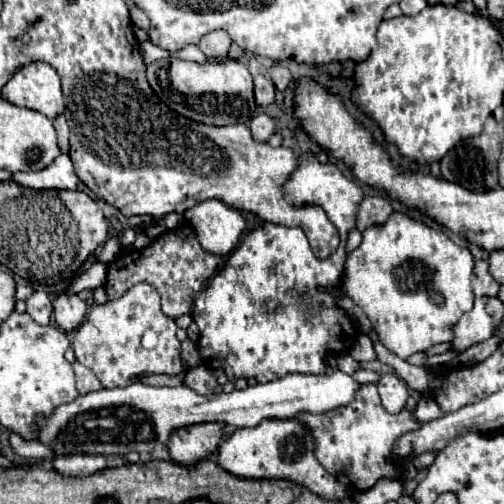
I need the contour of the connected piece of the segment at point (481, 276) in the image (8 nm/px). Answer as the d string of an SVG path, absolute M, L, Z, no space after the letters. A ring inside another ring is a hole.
M480 259L476 261L474 265L474 273L472 273L472 289L474 289L474 295L476 297L482 297L482 295L498 295L498 289L500 285L492 279L490 271L488 271L488 261Z

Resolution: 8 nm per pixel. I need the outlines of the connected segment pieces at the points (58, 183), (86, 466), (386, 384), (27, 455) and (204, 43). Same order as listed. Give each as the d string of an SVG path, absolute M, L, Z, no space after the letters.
M60 153L48 167L32 173L14 173L16 183L30 189L76 189L78 177L66 153Z
M66 455L56 457L52 465L64 475L92 475L106 469L108 459L104 455Z
M380 373L376 387L380 393L382 405L384 409L388 409L388 413L398 413L400 409L404 409L408 399L408 387L396 373Z
M10 433L9 441L14 452L25 459L48 459L54 457L52 449L48 449L46 445L40 445L38 441L26 441L16 433Z
M218 29L218 31L210 31L208 35L204 35L198 43L200 51L206 53L208 57L226 57L228 55L228 49L230 49L230 37L226 31Z

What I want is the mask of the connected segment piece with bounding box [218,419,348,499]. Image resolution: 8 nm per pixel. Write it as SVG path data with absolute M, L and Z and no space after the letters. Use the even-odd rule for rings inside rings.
M264 419L256 427L242 427L234 431L220 447L220 467L236 473L238 477L252 479L292 479L312 493L324 499L344 499L348 497L346 487L336 481L314 455L314 437L308 427L296 419Z

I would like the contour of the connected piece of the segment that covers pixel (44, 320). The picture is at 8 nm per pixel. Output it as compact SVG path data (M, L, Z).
M44 291L34 293L28 301L28 315L38 323L38 325L48 325L50 323L50 315L52 315L52 301L48 299L48 295Z

